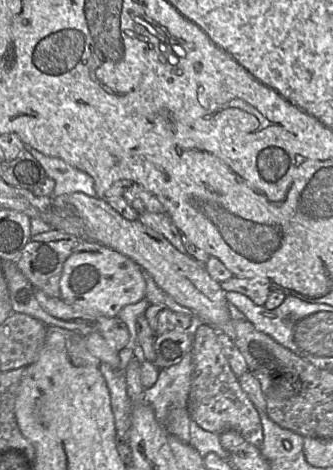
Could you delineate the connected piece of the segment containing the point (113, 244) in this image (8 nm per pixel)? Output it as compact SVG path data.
M75 192L55 199L62 199L77 210L84 221L89 241L110 247L131 258L166 294L179 305L190 309L203 323L221 332L224 325L232 322L233 306L227 302L226 292L221 285L208 274L205 264L179 251L163 235L139 220L123 218L104 198Z

